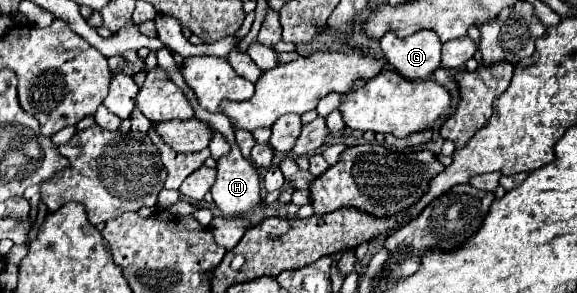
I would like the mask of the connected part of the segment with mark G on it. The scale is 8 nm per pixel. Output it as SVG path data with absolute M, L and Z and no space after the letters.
M387 31L381 37L381 49L387 61L405 79L427 79L441 65L441 47L443 43L435 31L419 31L405 39Z

